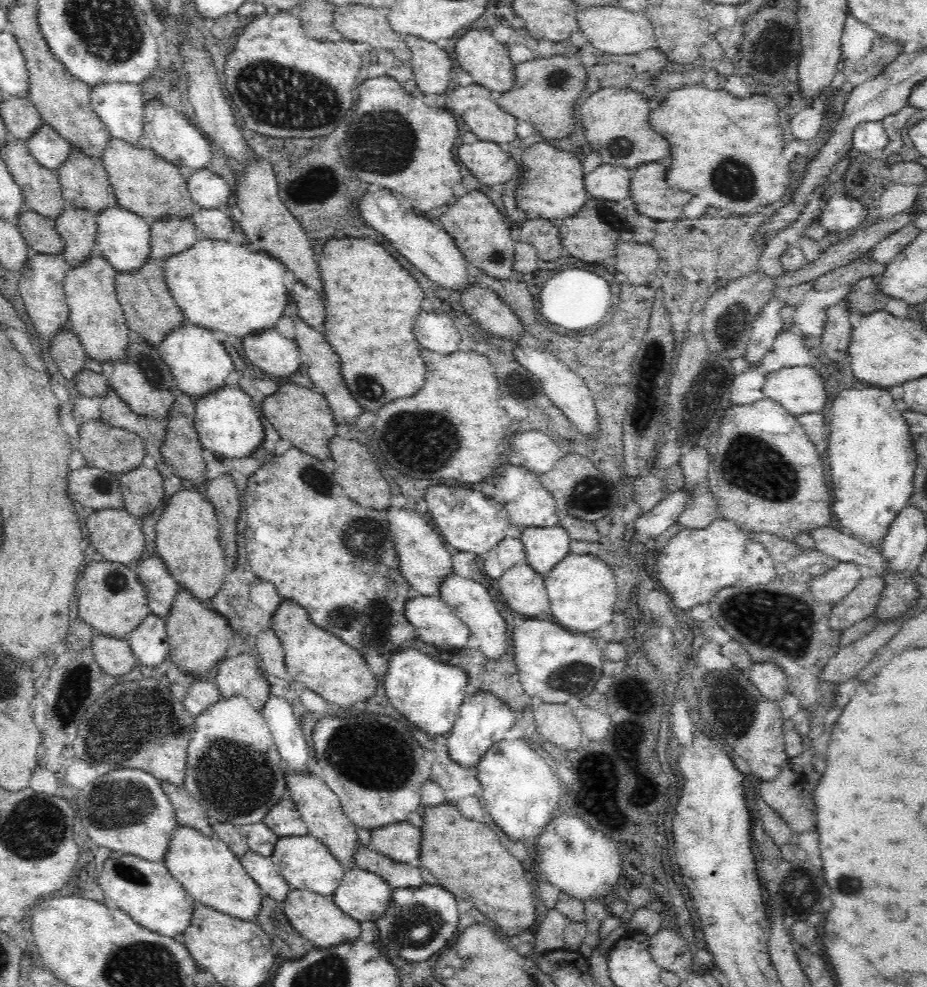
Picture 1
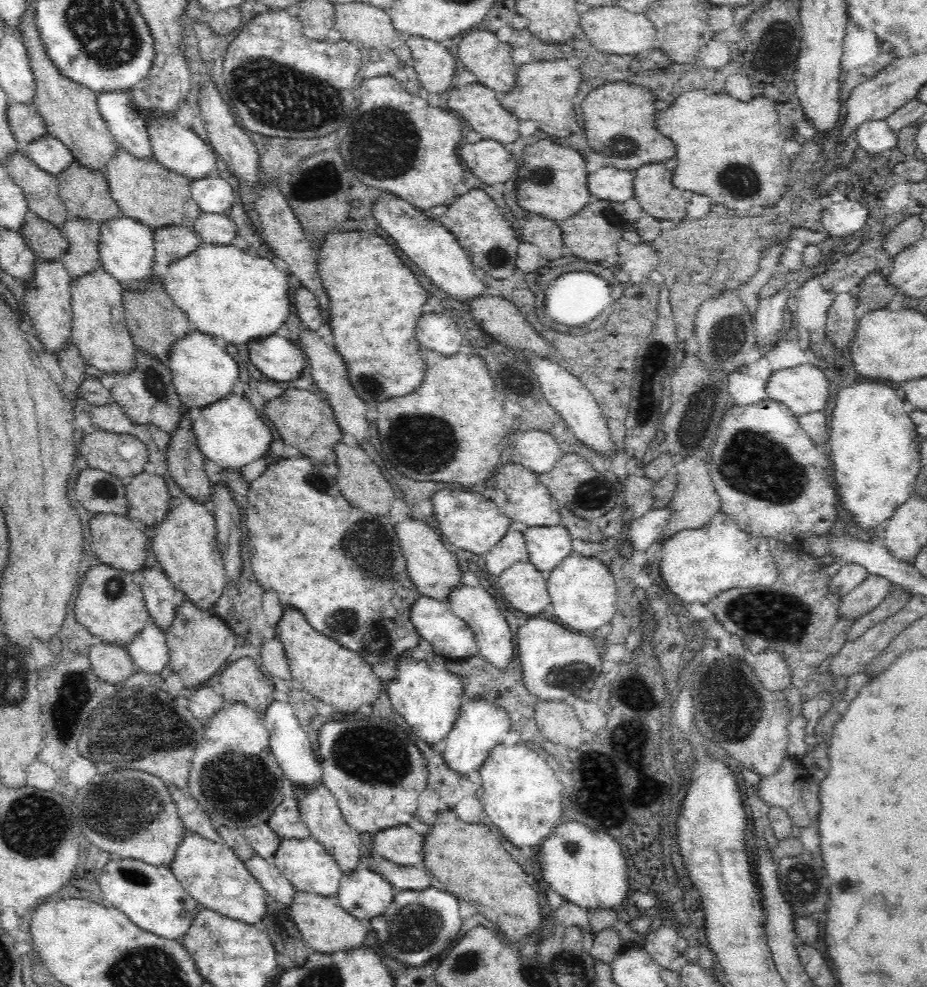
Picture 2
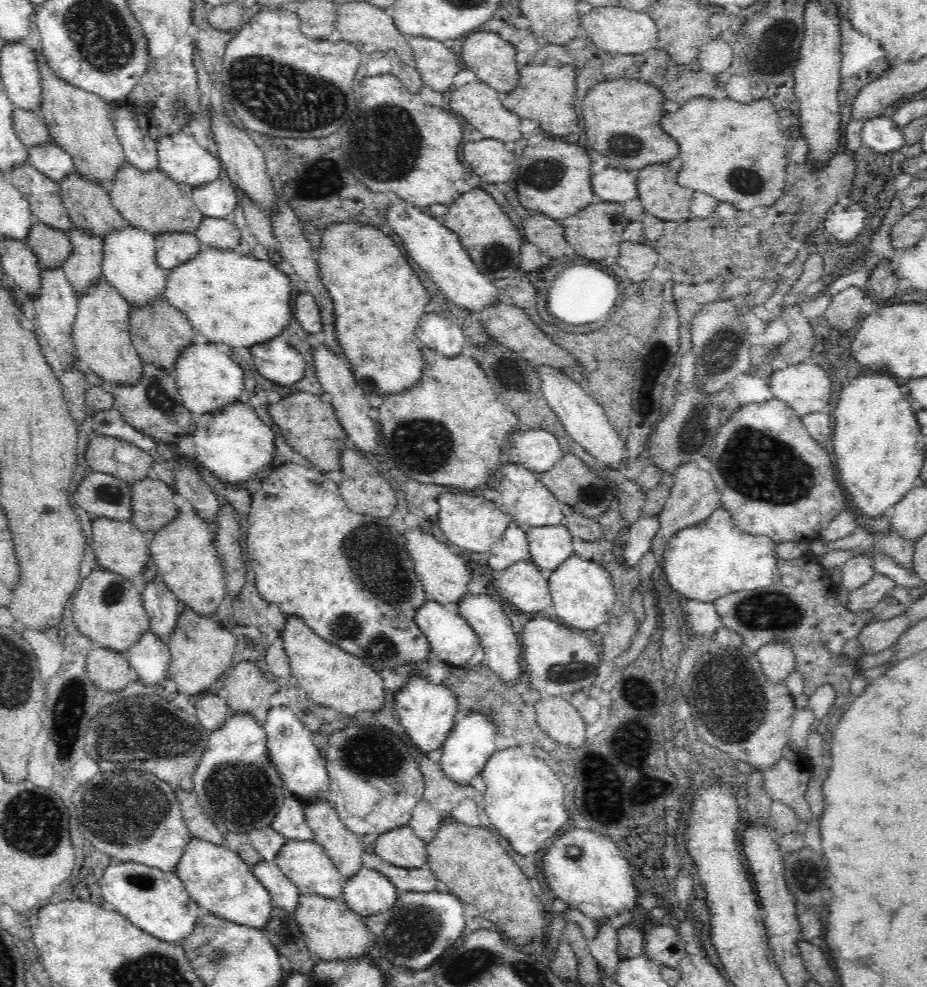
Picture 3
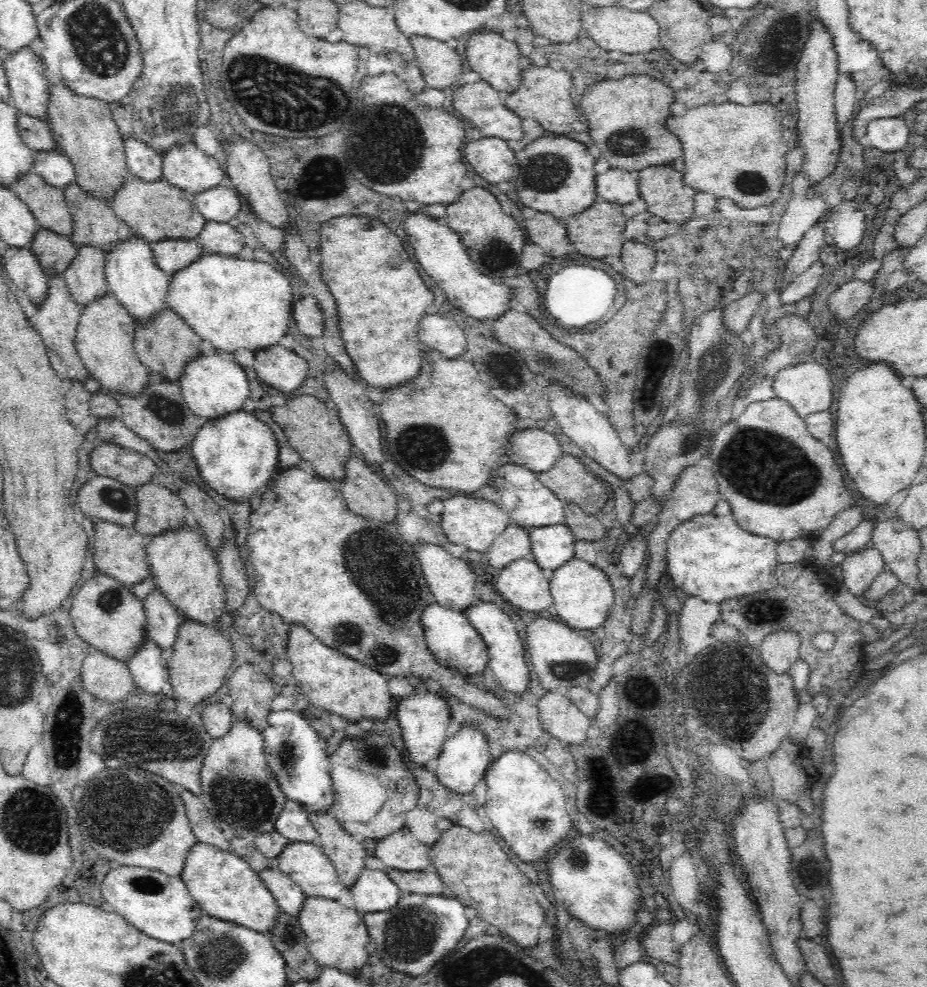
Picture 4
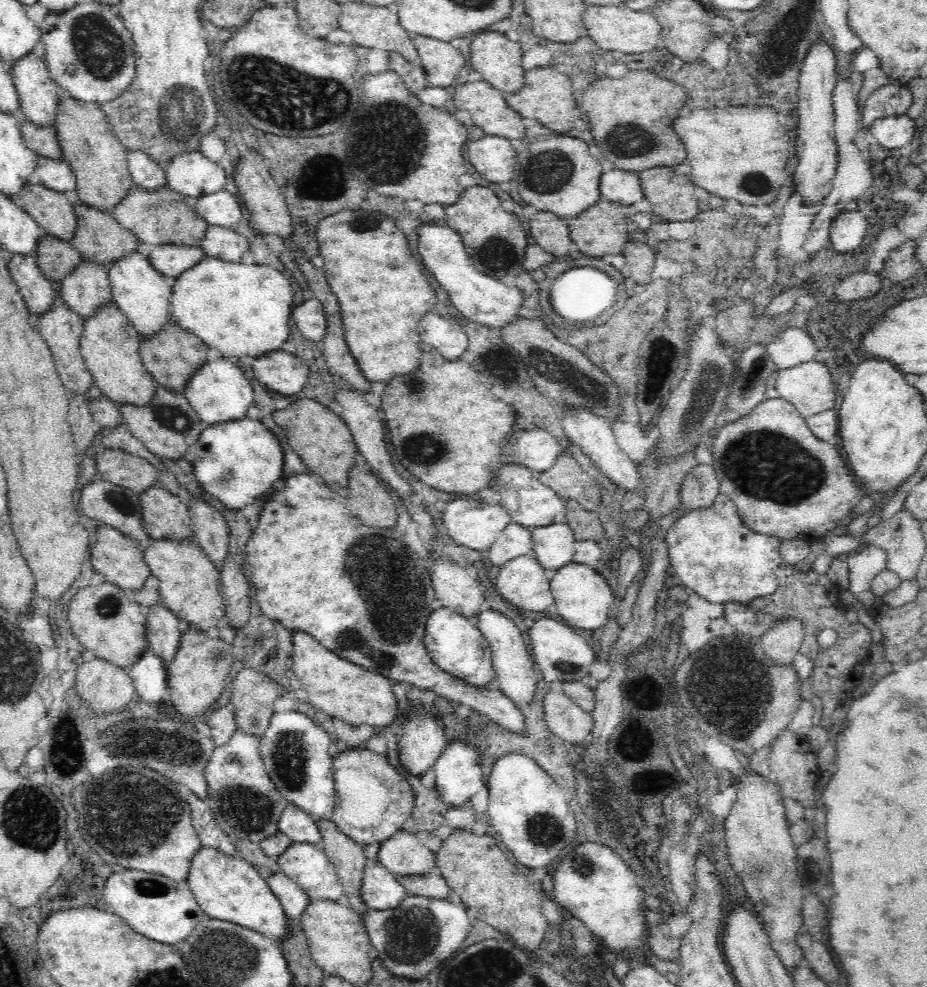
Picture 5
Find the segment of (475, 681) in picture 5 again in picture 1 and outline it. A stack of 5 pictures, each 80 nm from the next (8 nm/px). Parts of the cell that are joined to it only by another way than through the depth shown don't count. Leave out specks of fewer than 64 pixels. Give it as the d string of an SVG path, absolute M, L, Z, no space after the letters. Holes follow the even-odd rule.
M418 595L406 599L404 614L417 630L419 638L438 649L459 651L473 638L463 620L438 597Z

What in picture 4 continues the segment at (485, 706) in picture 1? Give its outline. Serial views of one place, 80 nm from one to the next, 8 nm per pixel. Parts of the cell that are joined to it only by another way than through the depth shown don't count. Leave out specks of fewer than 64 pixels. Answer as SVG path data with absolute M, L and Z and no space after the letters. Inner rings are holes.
M468 722L460 726L460 730L457 730L452 738L447 738L443 744L435 772L444 787L458 793L472 793L476 784L482 778L484 779L491 758L492 748L485 732L479 727L479 724Z

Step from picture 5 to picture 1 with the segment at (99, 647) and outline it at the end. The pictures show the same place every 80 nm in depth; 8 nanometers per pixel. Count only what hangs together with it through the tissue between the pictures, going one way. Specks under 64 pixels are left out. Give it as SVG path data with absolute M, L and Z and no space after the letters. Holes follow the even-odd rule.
M106 559L87 563L82 567L79 584L79 615L83 622L93 628L95 635L107 634L127 638L151 612L146 589L132 564L121 564Z

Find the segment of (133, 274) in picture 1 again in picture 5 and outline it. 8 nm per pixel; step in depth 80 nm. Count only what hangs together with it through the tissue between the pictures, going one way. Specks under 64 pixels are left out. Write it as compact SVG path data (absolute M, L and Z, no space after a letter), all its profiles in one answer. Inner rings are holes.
M172 317L158 333L146 337L140 336L140 338L138 350L144 367L158 380L160 386L170 388L172 391L182 392L192 373L208 361L208 354L206 354L208 345L178 325Z

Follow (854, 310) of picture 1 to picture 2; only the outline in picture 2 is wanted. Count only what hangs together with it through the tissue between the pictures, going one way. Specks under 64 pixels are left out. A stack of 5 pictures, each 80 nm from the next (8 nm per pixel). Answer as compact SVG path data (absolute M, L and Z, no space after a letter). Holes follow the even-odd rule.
M886 272L870 273L859 281L858 289L853 296L859 300L859 306L867 309L887 309L897 288L886 281Z

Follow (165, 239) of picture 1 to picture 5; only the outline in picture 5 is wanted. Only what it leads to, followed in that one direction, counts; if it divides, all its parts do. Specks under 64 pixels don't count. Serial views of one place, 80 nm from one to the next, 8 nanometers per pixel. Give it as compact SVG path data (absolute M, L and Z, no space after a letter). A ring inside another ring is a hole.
M156 244L147 247L152 266L173 281L206 255L196 244Z

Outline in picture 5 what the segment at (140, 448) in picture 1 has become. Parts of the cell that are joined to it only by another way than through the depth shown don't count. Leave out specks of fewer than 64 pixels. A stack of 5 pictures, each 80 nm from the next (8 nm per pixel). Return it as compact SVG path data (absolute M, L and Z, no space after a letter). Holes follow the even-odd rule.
M100 448L95 468L104 480L131 488L136 493L157 485L160 477L158 469L149 460L118 448Z

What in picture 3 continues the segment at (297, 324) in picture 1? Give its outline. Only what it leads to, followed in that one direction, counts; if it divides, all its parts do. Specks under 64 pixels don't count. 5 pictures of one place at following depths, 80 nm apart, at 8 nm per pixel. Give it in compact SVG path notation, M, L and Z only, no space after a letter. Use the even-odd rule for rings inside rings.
M325 343L317 347L310 344L310 350L314 358L315 375L318 381L320 381L324 392L330 394L336 418L343 427L345 434L354 441L358 450L378 453L380 451L378 442L376 441L378 440L378 426L376 426L376 420L372 420L368 416L371 408L368 402L369 397L362 393L362 389L354 381L354 375L352 375L352 370L347 360L338 357Z

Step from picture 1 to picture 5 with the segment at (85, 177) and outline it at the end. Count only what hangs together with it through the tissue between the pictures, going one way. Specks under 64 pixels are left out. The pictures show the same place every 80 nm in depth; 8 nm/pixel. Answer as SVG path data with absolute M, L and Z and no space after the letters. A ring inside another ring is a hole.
M80 199L72 203L76 213L76 230L69 242L78 251L83 253L83 258L91 258L96 262L109 263L120 256L126 256L128 252L141 249L139 240L131 230L124 228L113 216L112 212L94 208Z

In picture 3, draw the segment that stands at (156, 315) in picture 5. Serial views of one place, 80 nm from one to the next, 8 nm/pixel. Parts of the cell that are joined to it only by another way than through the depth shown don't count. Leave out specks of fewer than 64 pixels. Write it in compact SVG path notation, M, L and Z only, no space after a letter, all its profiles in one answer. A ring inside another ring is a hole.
M131 224L104 234L102 272L132 307L142 307L165 293L166 273L156 260L155 235Z

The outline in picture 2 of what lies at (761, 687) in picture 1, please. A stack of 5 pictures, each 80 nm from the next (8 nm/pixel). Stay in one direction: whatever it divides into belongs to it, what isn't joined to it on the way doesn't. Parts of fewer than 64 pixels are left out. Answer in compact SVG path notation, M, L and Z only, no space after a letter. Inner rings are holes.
M764 651L755 655L753 671L768 691L783 691L791 684L791 670L786 657L776 651Z

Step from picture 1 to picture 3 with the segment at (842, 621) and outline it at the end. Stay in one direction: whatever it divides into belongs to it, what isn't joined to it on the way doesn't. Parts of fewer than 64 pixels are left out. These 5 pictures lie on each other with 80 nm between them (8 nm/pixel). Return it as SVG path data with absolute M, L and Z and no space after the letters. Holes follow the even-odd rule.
M875 573L864 586L850 591L847 597L846 609L852 613L870 611L894 587L895 584L892 579Z

